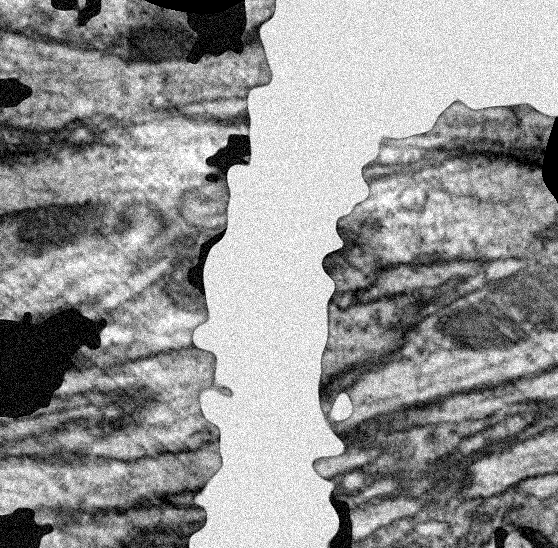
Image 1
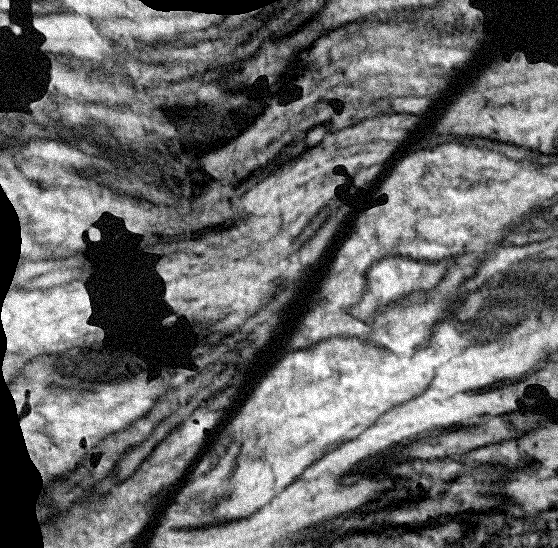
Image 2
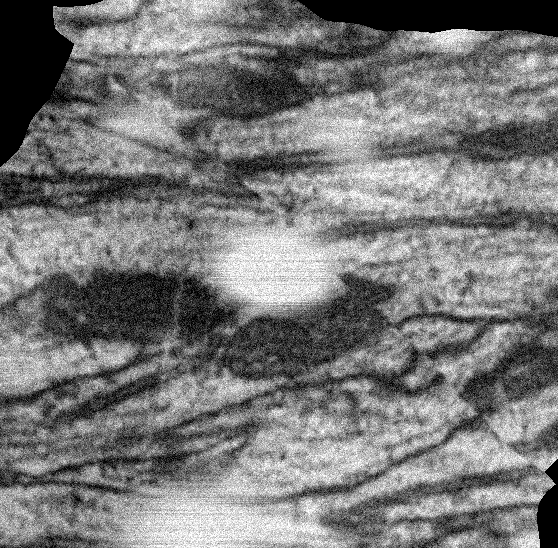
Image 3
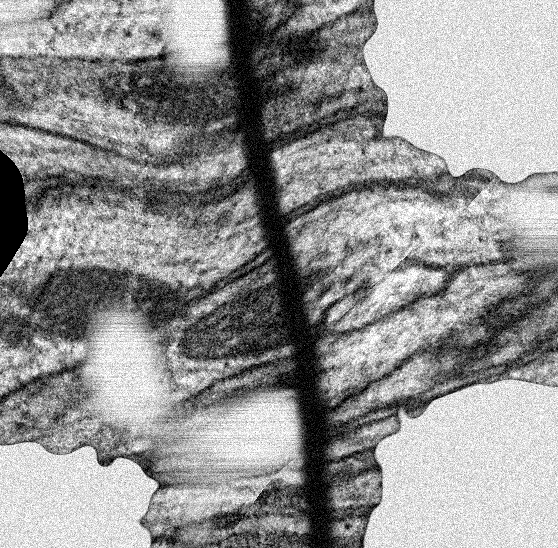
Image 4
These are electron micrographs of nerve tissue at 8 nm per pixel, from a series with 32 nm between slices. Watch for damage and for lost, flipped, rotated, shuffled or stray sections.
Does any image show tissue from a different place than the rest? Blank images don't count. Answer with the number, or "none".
none

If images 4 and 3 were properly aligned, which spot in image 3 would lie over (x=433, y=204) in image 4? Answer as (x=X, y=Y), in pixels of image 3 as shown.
(x=493, y=241)

